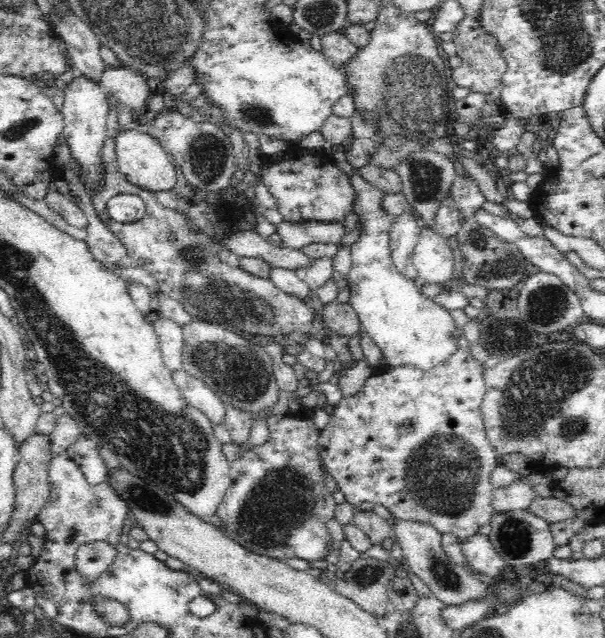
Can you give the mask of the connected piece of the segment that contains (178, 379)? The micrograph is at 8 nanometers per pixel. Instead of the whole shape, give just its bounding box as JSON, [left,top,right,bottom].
[170,369,225,426]

